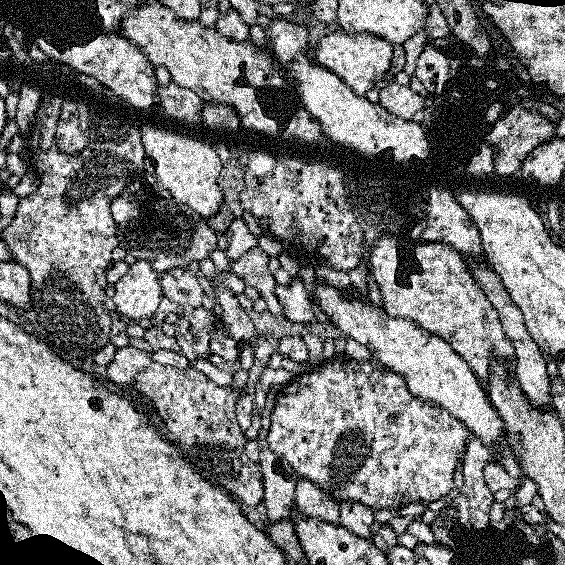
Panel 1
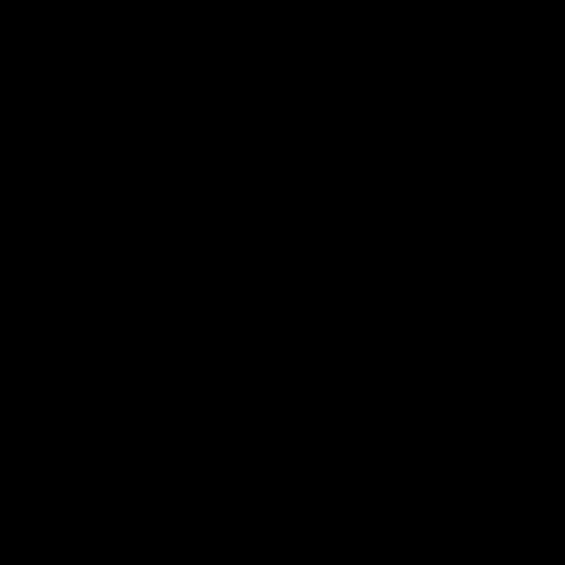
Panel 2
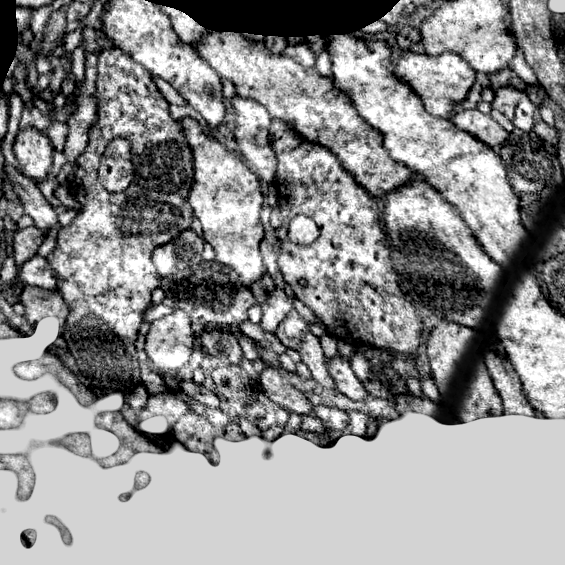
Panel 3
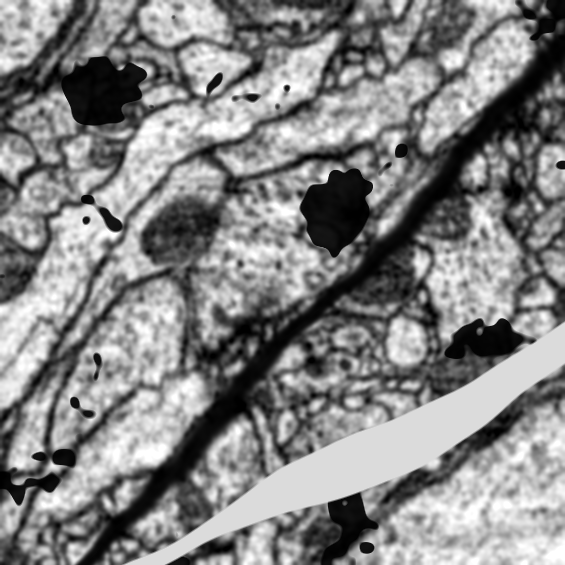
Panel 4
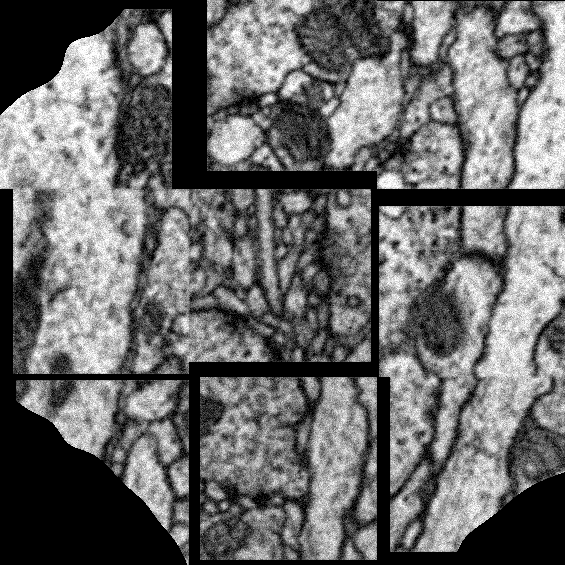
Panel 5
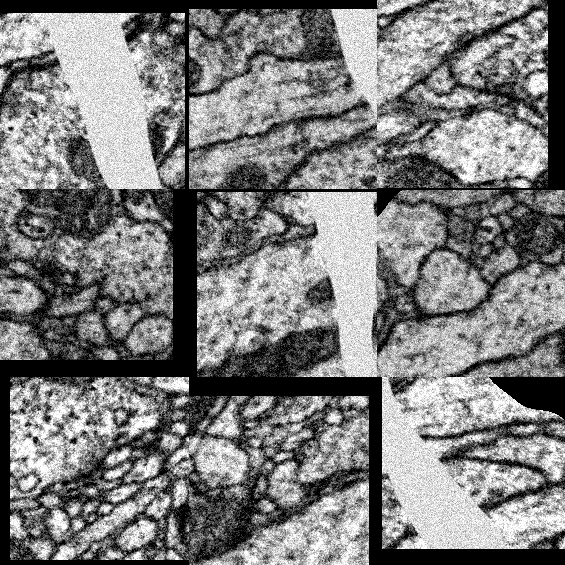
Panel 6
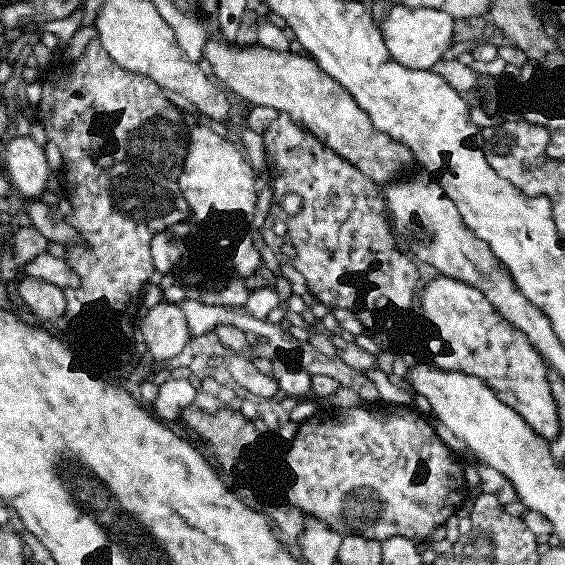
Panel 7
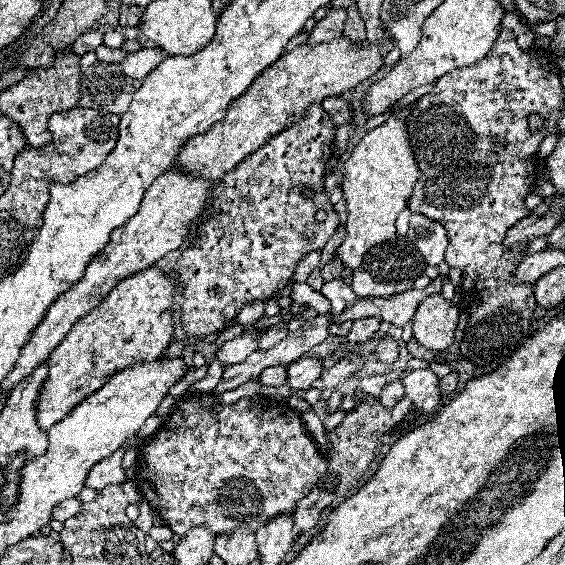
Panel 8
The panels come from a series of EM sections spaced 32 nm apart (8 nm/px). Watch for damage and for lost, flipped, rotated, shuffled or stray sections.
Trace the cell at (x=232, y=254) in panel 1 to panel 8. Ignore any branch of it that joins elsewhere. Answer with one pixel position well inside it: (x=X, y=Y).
(x=340, y=297)

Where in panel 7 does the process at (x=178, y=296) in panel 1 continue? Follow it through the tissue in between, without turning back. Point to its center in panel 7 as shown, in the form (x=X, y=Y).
(x=233, y=338)

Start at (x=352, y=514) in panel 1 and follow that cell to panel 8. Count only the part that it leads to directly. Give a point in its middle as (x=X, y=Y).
(x=194, y=551)

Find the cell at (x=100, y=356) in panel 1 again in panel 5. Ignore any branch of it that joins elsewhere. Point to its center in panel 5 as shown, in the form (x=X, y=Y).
(x=140, y=180)

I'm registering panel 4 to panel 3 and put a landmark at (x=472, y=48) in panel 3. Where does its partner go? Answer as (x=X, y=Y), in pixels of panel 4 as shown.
(x=185, y=32)

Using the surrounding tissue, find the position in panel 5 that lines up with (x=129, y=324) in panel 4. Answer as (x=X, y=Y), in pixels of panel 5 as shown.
(x=417, y=381)

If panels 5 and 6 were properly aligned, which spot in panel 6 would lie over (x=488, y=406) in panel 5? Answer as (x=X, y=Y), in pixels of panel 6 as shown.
(x=317, y=96)

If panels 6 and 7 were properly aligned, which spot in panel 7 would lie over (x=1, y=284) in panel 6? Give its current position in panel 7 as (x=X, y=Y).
(x=30, y=143)

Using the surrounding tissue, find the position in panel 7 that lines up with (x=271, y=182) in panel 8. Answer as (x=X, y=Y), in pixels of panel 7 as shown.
(x=329, y=193)

